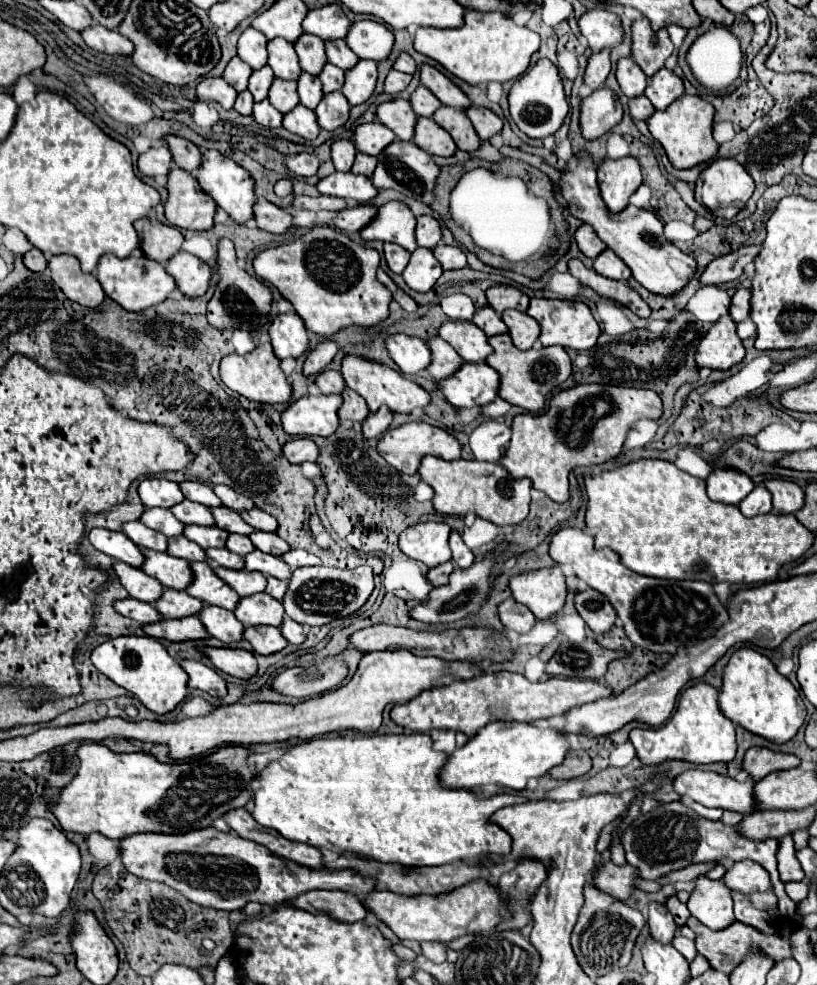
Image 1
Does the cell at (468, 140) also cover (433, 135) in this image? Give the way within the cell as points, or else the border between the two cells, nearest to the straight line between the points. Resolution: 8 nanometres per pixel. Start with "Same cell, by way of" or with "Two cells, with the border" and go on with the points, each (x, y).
Two cells, with the border (432, 117), (433, 120), (439, 126), (441, 126), (442, 129), (447, 130), (447, 132), (453, 137), (453, 140), (457, 145), (457, 149)

